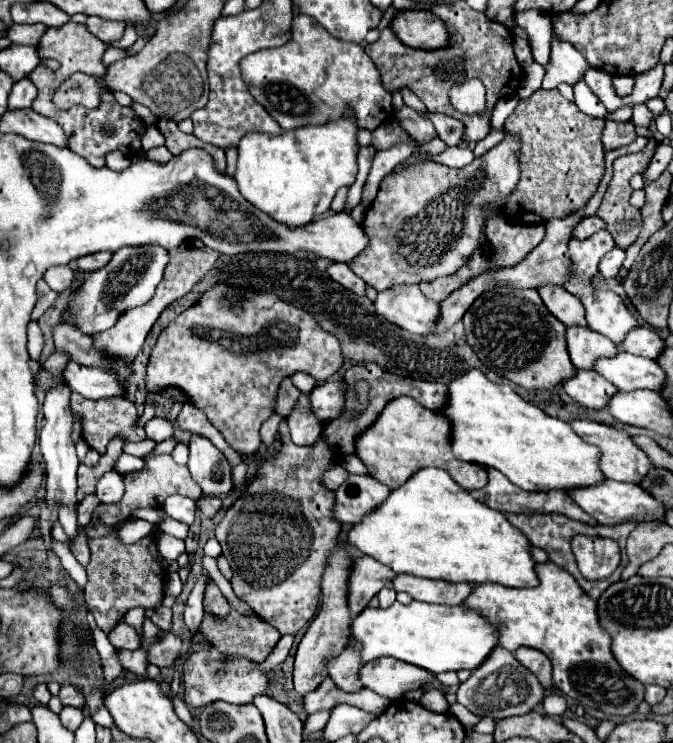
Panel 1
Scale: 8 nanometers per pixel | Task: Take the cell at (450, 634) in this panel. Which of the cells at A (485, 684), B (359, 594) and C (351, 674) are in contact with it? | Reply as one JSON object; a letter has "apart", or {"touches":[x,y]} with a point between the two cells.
{"A":{"touches":[486,660]},"B":{"touches":[360,612]},"C":{"touches":[360,650]}}

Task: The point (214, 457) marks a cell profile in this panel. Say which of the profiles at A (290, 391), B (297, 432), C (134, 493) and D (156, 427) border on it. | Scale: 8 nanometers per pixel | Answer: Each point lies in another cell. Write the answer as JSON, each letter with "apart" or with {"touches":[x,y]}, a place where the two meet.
{"A":"apart","B":"apart","C":{"touches":[194,480]},"D":"apart"}

